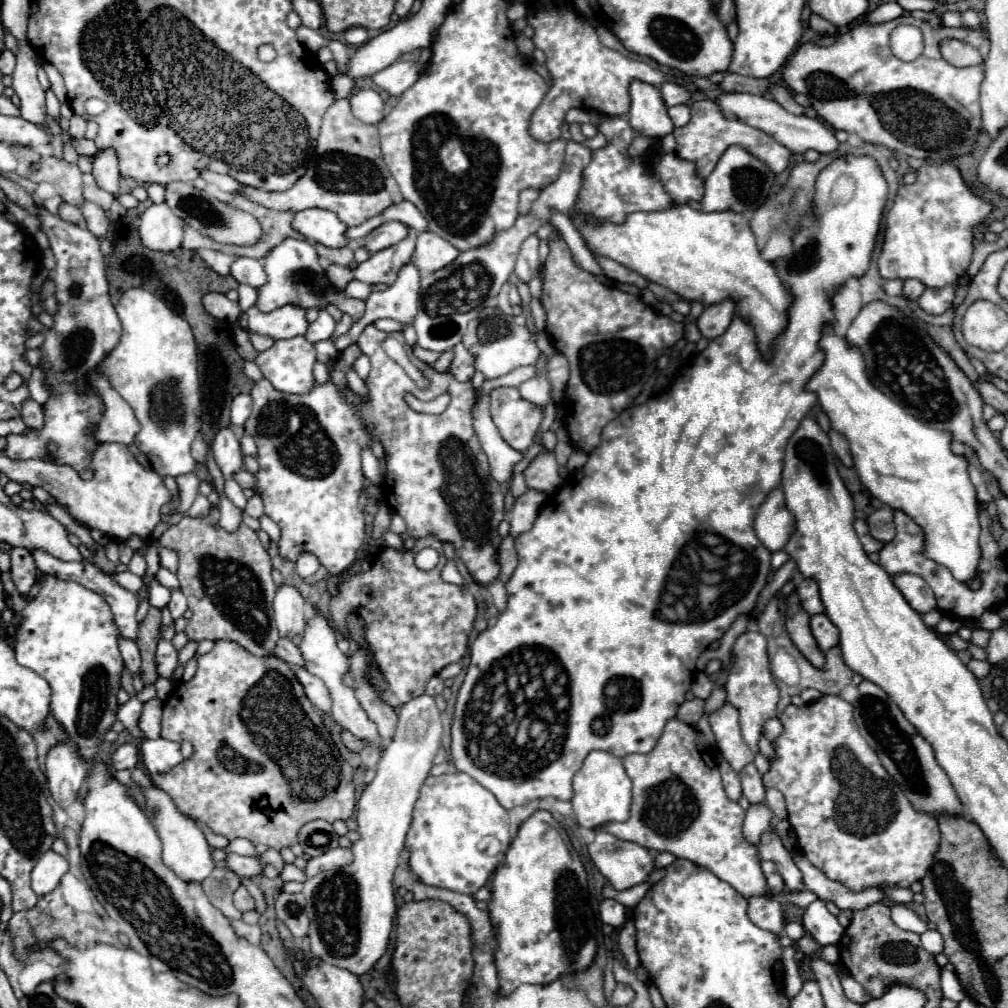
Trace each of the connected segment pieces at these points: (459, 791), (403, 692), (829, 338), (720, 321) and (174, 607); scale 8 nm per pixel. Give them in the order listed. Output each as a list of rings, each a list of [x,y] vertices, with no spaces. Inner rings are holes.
[[[452,770],[426,778],[406,834],[410,868],[424,884],[470,896],[476,894],[502,862],[510,840],[508,810],[472,776]]]
[[[424,536],[420,540],[416,540],[414,548],[408,552],[396,552],[392,548],[384,548],[372,568],[368,572],[360,572],[352,578],[348,578],[342,586],[338,596],[332,598],[330,602],[330,614],[334,620],[334,626],[344,628],[346,626],[346,616],[348,614],[358,614],[358,588],[364,590],[368,594],[368,600],[364,604],[360,604],[360,618],[366,622],[366,644],[374,656],[374,662],[378,664],[380,672],[384,674],[384,680],[388,682],[388,688],[382,692],[382,698],[398,708],[404,702],[410,702],[412,698],[424,694],[426,684],[432,676],[436,676],[444,666],[458,662],[466,648],[468,648],[468,636],[474,628],[474,620],[476,620],[476,602],[474,596],[468,592],[466,586],[456,586],[456,584],[448,584],[440,578],[442,568],[446,566],[446,556],[444,556],[444,542],[438,540],[436,536]],[[432,546],[434,550],[438,550],[440,554],[440,564],[434,570],[418,570],[414,564],[414,556],[416,552],[420,552],[422,548]]]
[[[830,326],[824,328],[820,348],[826,352],[824,366],[806,384],[806,388],[818,394],[818,402],[828,414],[832,428],[846,436],[862,484],[882,504],[888,504],[894,510],[902,510],[920,526],[920,530],[924,532],[926,558],[934,560],[940,566],[946,566],[958,582],[970,582],[976,576],[976,568],[982,556],[978,542],[982,528],[978,520],[980,504],[976,498],[976,488],[970,482],[968,474],[968,458],[952,452],[952,434],[948,434],[946,430],[934,430],[930,426],[924,426],[900,404],[892,402],[892,398],[876,390],[866,376],[862,354],[856,348],[850,348],[846,340],[838,338]]]
[[[726,298],[724,302],[704,308],[704,312],[698,318],[698,328],[700,328],[702,336],[712,340],[712,338],[718,338],[720,334],[724,334],[724,330],[730,326],[730,322],[734,318],[734,310],[736,310],[736,302],[732,298]]]
[[[180,590],[172,592],[172,598],[168,602],[168,610],[170,610],[170,614],[172,614],[174,620],[178,620],[186,612],[186,596]]]

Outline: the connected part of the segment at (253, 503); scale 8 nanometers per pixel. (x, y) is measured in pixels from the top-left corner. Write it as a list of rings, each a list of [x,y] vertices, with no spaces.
[[[254,494],[254,496],[248,500],[246,512],[252,514],[252,518],[262,518],[262,516],[264,516],[264,504],[262,504],[262,498]]]

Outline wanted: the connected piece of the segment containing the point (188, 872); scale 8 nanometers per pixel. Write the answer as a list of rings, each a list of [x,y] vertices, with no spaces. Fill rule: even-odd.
[[[134,768],[132,770],[132,782],[140,786],[142,796],[146,800],[148,816],[154,822],[154,828],[156,828],[160,840],[162,840],[162,846],[164,846],[162,848],[162,860],[164,860],[164,864],[170,870],[174,870],[174,874],[180,876],[186,882],[190,882],[190,880],[198,880],[198,882],[206,880],[212,874],[216,864],[214,864],[214,860],[210,856],[210,846],[208,846],[202,830],[196,826],[196,822],[190,816],[186,816],[186,814],[182,814],[178,810],[178,806],[172,802],[172,798],[150,780],[146,770]]]

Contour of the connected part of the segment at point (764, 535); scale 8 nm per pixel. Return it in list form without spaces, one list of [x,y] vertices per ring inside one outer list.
[[[780,488],[772,490],[764,504],[758,508],[756,520],[754,520],[754,530],[758,540],[770,550],[782,550],[792,536],[794,530],[794,518],[788,512],[784,504],[784,494]]]

